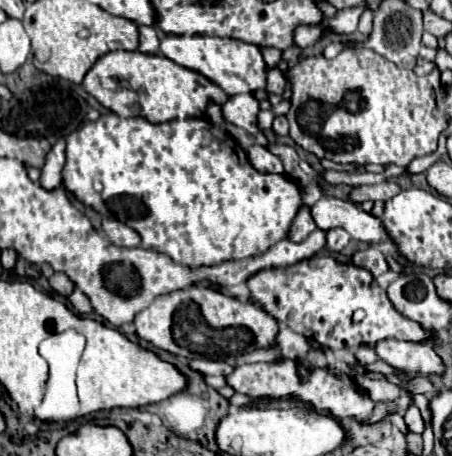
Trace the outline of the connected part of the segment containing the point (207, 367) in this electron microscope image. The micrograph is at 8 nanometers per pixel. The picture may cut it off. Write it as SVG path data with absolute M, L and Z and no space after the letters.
M199 358L199 360L191 360L189 366L191 366L191 370L201 372L201 374L205 374L205 376L225 376L225 374L229 374L229 372L233 370L233 366L227 364L227 362L201 360L201 358Z

